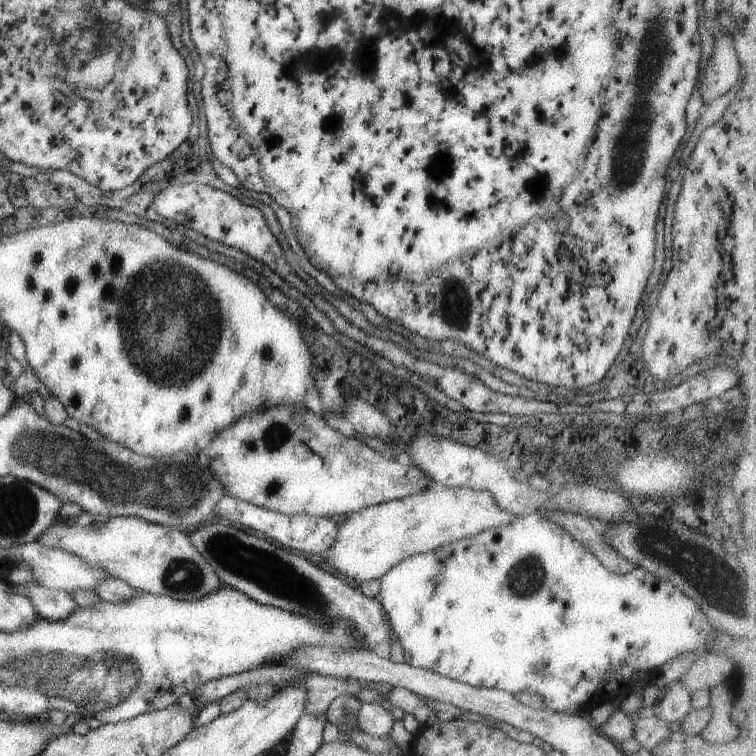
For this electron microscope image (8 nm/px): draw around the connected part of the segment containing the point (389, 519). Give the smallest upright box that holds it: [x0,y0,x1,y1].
[322,487,515,584]

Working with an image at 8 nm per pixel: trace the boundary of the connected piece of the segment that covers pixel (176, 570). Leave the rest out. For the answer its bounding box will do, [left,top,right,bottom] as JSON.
[36,516,224,602]

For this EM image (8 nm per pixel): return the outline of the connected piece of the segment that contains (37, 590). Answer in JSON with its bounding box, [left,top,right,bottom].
[26,586,77,620]

